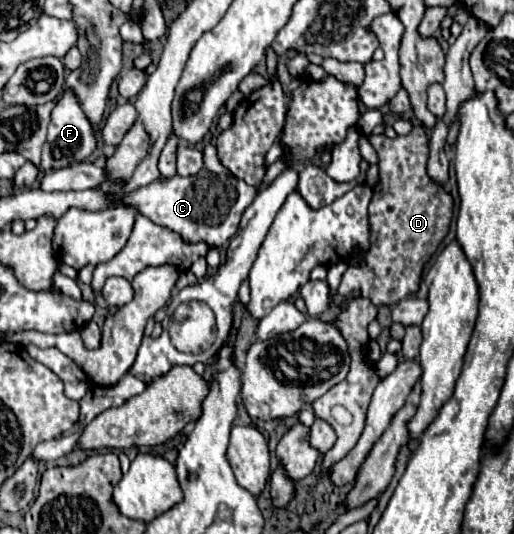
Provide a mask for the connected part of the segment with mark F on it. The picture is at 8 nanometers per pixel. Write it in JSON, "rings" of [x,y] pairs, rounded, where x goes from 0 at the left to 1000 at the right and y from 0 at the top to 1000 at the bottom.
{"rings":[[[126,169],[119,176],[119,184],[111,187],[103,210],[99,210],[91,266],[84,270],[84,288],[80,288],[76,315],[84,322],[130,315],[130,307],[169,300],[185,285],[185,277],[189,277],[189,255],[185,255],[185,243],[181,243],[173,221],[165,217],[165,210],[158,202],[158,191],[154,191],[150,176],[142,169]]]}

